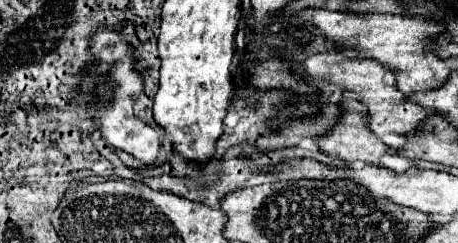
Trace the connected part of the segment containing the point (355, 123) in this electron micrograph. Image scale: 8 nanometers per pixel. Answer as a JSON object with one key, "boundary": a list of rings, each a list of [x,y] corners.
{"boundary":[[[343,98],[341,106],[345,108],[343,118],[327,136],[315,138],[315,142],[325,154],[333,154],[345,162],[361,160],[365,164],[379,164],[381,156],[389,148],[369,130],[365,104],[353,98]]]}

